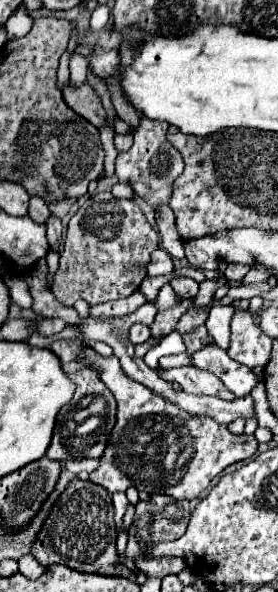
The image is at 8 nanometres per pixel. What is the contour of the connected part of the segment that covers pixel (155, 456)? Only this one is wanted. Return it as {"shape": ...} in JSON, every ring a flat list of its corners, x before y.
{"shape":[[84,347,74,359,94,369,118,403,116,425,100,457,100,467,90,473,90,481,108,493,136,487,150,495,162,493,176,499,196,499,222,469,256,455,258,441,254,435,232,435,226,425,210,417,186,413,176,403,126,377,116,355,102,357,92,347]]}

